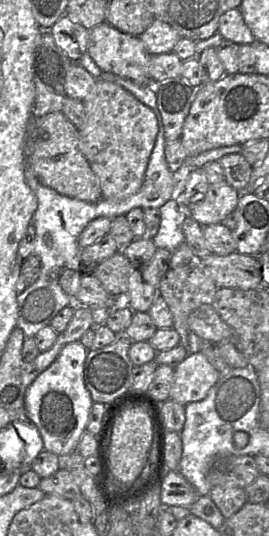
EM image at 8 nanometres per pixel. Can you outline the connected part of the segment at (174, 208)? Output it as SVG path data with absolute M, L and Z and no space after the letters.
M175 198L167 201L160 210L160 227L155 236L152 237L156 248L164 248L173 252L183 242L182 217L184 209Z

